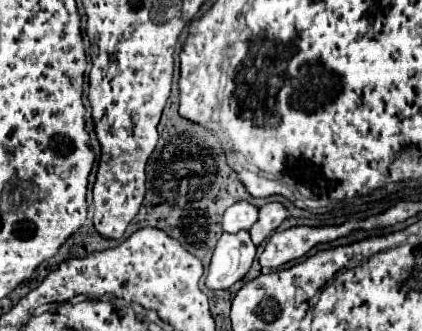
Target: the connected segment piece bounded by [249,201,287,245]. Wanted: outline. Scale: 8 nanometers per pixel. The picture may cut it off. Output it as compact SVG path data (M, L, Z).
M273 201L273 203L263 205L259 209L259 221L249 229L253 243L261 245L283 223L285 217L287 217L287 209L283 207L283 203Z

